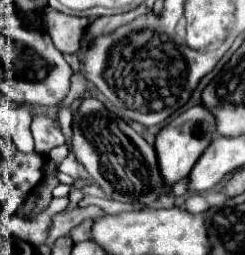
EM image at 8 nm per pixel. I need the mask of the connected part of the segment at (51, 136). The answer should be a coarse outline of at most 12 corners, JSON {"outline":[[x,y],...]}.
{"outline":[[51,117],[31,123],[35,151],[47,157],[53,147],[65,143]]}

